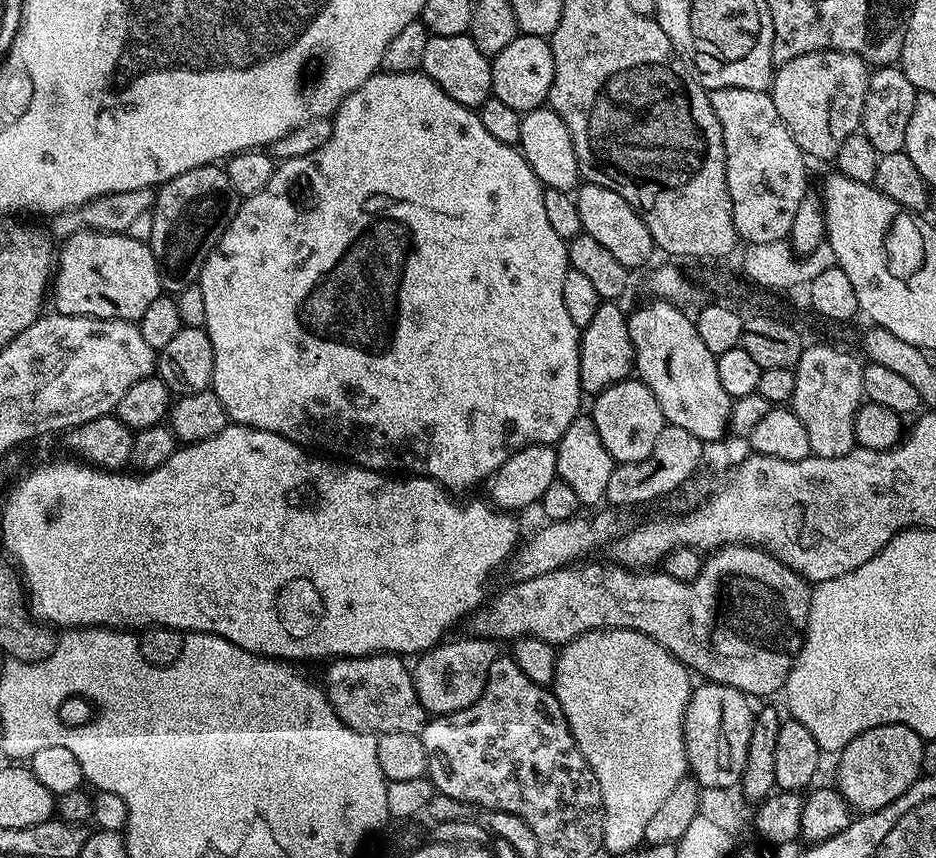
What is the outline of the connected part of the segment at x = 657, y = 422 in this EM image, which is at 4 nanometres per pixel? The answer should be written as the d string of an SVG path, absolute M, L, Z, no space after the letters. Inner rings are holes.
M629 378L602 390L593 400L596 401L592 404L590 415L594 426L598 426L602 444L606 446L606 450L610 450L613 460L617 464L642 462L642 458L646 458L646 454L650 454L650 450L654 450L654 442L658 442L658 434L662 434L662 430L666 427L662 406L658 406L658 398L654 398L654 394L650 394L650 390L639 378Z

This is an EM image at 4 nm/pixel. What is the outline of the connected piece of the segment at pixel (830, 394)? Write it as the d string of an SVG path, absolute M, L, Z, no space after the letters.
M812 344L805 347L794 369L794 394L790 407L806 426L810 450L818 458L842 458L857 447L854 438L854 418L865 403L864 364L848 352L832 344Z

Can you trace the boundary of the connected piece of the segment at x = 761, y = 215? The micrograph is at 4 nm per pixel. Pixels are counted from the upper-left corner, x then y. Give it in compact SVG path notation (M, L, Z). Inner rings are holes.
M713 88L708 97L724 135L726 182L737 237L745 245L785 239L794 226L798 202L810 188L804 151L786 130L768 92Z

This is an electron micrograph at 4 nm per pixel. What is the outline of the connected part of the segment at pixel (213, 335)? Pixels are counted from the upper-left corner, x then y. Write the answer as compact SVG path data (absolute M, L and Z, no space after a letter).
M383 70L370 77L358 90L354 90L340 104L335 116L331 117L332 133L326 146L318 146L314 154L302 154L298 158L290 158L277 163L276 172L258 190L258 194L245 196L241 199L240 209L234 214L230 226L226 226L226 234L222 234L220 243L210 250L210 258L200 271L199 285L206 301L206 322L210 342L214 346L214 374L212 375L211 391L218 394L222 406L226 406L226 414L233 424L245 424L247 428L257 428L267 432L277 432L282 438L300 445L301 448L315 450L320 454L331 454L336 458L343 458L361 468L377 470L396 470L392 468L404 467L405 473L414 476L425 476L443 485L444 488L455 493L464 494L467 488L475 486L479 480L487 481L496 475L496 471L519 450L531 444L559 444L562 434L566 434L566 426L574 422L576 416L581 415L580 399L580 334L581 329L574 326L570 314L566 310L566 302L562 298L562 282L566 282L566 274L570 267L568 262L568 245L565 240L554 234L550 221L546 218L546 209L542 203L544 185L534 174L534 170L524 160L524 153L513 145L498 142L482 126L479 111L462 106L442 90L423 71L419 72L385 72Z

